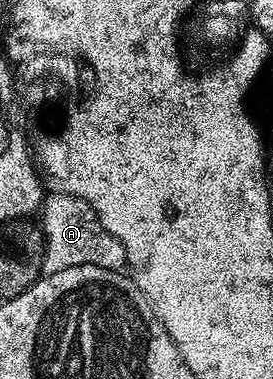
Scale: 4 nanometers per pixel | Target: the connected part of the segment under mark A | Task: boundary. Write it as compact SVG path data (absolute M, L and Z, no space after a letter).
M52 192L41 206L43 230L43 273L65 271L69 267L96 265L102 269L122 270L127 265L125 247L97 219L85 199L68 193Z

